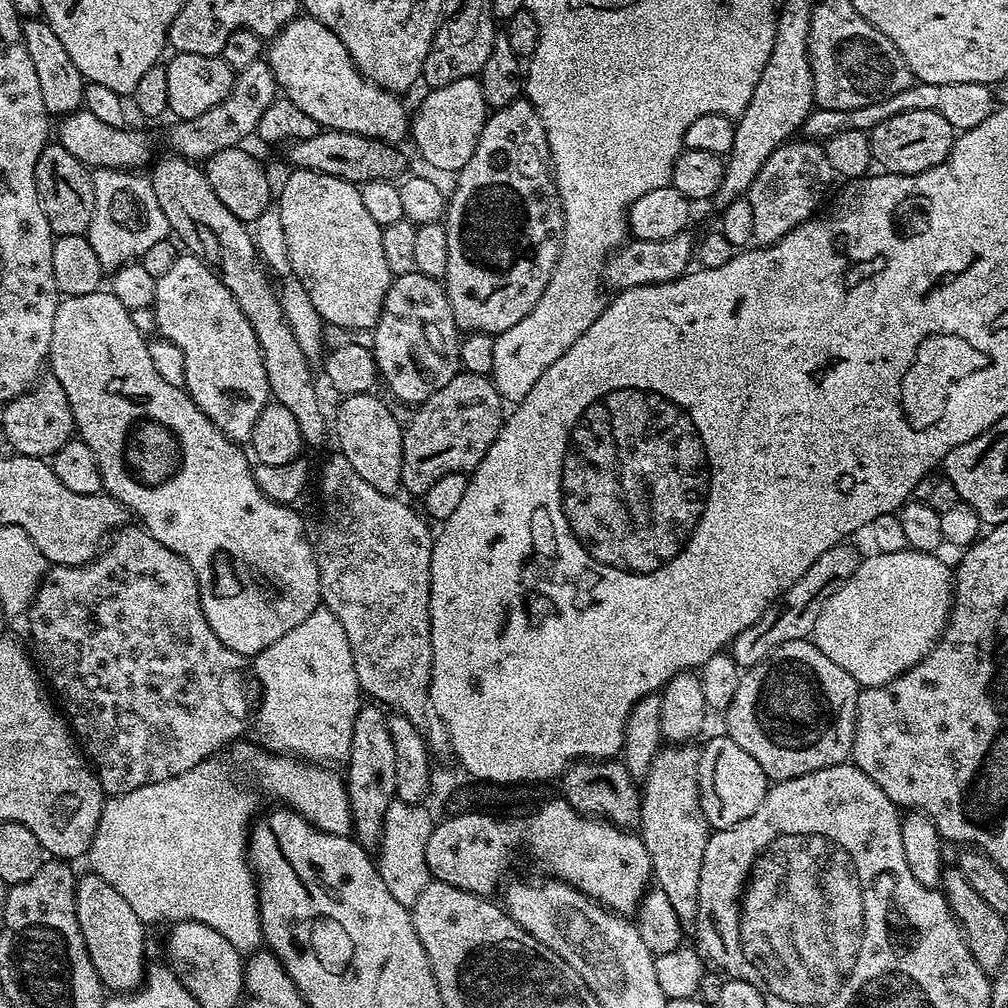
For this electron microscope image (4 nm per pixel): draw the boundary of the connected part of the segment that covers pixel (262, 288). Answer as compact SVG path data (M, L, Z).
M175 154L167 155L153 163L155 166L148 177L171 233L178 236L177 241L182 246L184 244L191 255L209 264L223 285L234 294L263 350L263 365L266 366L271 397L294 414L305 445L311 447L322 443L326 436L326 418L312 378L310 362L302 354L302 348L285 321L279 295L273 284L271 286L271 277L259 260L257 245L255 248L246 230L247 225L235 218L219 201L197 163Z

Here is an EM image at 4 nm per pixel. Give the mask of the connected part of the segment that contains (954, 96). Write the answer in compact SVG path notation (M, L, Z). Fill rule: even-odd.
M913 82L909 88L882 102L873 102L871 106L858 106L858 110L826 110L813 107L806 118L802 129L803 135L813 142L826 142L834 134L842 134L842 130L862 130L868 132L878 122L886 118L894 118L894 114L902 114L906 110L934 110L934 114L942 114L946 122L957 133L978 126L978 122L986 122L990 114L998 107L993 89L987 84L978 82L938 82L937 84L922 84Z

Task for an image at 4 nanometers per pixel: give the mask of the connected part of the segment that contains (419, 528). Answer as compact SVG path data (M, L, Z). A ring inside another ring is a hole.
M333 452L333 456L326 457L320 468L320 504L324 507L324 517L320 520L320 537L314 540L323 607L328 608L330 614L342 622L342 630L346 630L346 642L350 642L354 674L358 674L361 693L389 709L392 707L393 713L410 718L410 722L414 722L417 730L424 735L433 757L451 757L452 739L448 737L444 724L434 722L428 698L432 681L430 558L433 529L428 529L429 521L419 511L416 513L400 498L382 494L374 490L370 482L358 478L354 466L350 466L343 452Z

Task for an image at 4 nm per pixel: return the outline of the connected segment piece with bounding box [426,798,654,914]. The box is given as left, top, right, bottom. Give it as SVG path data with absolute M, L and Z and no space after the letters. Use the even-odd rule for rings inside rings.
M555 798L544 804L532 817L500 816L495 820L487 816L484 810L464 810L452 814L449 820L435 825L430 834L430 842L426 842L426 862L432 871L433 881L449 884L479 896L491 897L496 887L499 889L500 875L508 868L515 852L528 848L528 852L548 871L549 877L563 880L578 891L585 892L591 900L617 914L635 913L641 898L653 883L650 854L646 854L646 846L640 841L635 831L625 830L608 820L594 816L586 816L576 812L563 798Z

